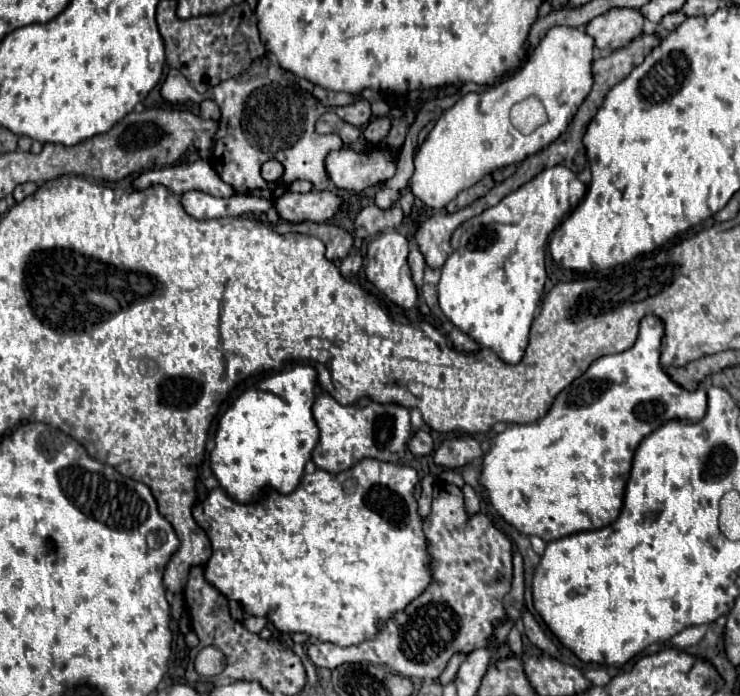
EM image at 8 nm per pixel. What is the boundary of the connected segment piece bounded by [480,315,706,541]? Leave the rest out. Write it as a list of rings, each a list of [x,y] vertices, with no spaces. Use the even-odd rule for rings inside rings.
[[[646,315],[640,323],[640,335],[636,339],[636,343],[624,351],[624,353],[616,353],[616,355],[606,355],[600,357],[598,361],[594,361],[590,365],[590,369],[580,375],[578,379],[574,379],[566,389],[560,391],[560,395],[554,399],[550,411],[546,413],[546,417],[542,417],[536,423],[528,423],[528,425],[508,425],[508,429],[504,433],[498,433],[492,439],[492,447],[488,451],[488,455],[484,455],[484,469],[482,469],[482,485],[488,489],[488,497],[492,507],[512,525],[516,527],[520,533],[524,535],[538,535],[544,541],[554,541],[578,531],[588,531],[588,529],[602,529],[610,523],[616,521],[618,513],[622,511],[624,505],[624,489],[626,483],[630,479],[630,469],[632,469],[632,455],[638,449],[638,445],[642,443],[644,437],[648,437],[652,431],[656,431],[658,427],[662,427],[668,421],[684,421],[684,423],[696,423],[706,415],[706,383],[698,383],[694,391],[682,389],[682,385],[674,383],[670,379],[670,375],[662,369],[660,365],[660,347],[662,347],[662,337],[664,337],[664,323],[660,317],[656,315]]]

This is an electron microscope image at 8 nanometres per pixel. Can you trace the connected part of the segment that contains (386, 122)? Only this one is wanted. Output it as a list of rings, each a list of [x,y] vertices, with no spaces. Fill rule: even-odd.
[[[376,117],[376,119],[372,119],[372,121],[366,125],[364,137],[366,137],[370,143],[380,143],[380,141],[386,137],[388,129],[390,129],[390,119],[388,119],[388,117]]]

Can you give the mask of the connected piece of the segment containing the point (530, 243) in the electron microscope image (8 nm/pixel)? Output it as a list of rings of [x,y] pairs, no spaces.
[[[556,165],[506,195],[496,207],[490,207],[482,215],[466,221],[462,225],[462,235],[454,237],[454,253],[446,259],[438,283],[440,309],[458,329],[468,333],[474,341],[490,347],[506,363],[520,363],[528,345],[530,325],[542,299],[547,279],[545,251],[548,235],[564,221],[568,213],[576,209],[584,195],[586,185],[576,177],[576,173],[572,173],[568,167]]]

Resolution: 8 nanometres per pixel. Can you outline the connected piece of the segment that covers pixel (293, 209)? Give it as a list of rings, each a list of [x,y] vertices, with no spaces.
[[[286,191],[282,197],[274,201],[274,207],[278,215],[284,221],[290,223],[302,223],[302,221],[326,221],[330,219],[336,209],[340,207],[340,197],[334,195],[332,191],[322,191],[322,193],[290,193]]]

